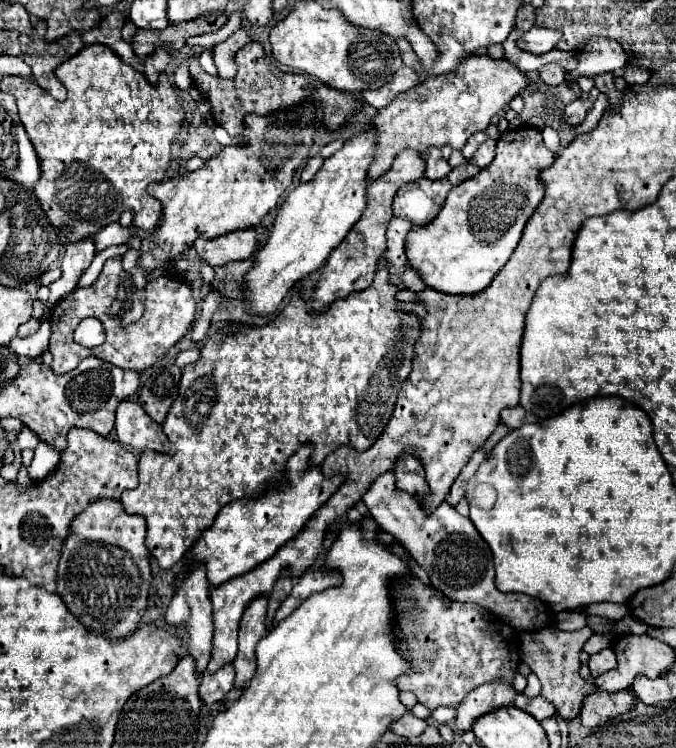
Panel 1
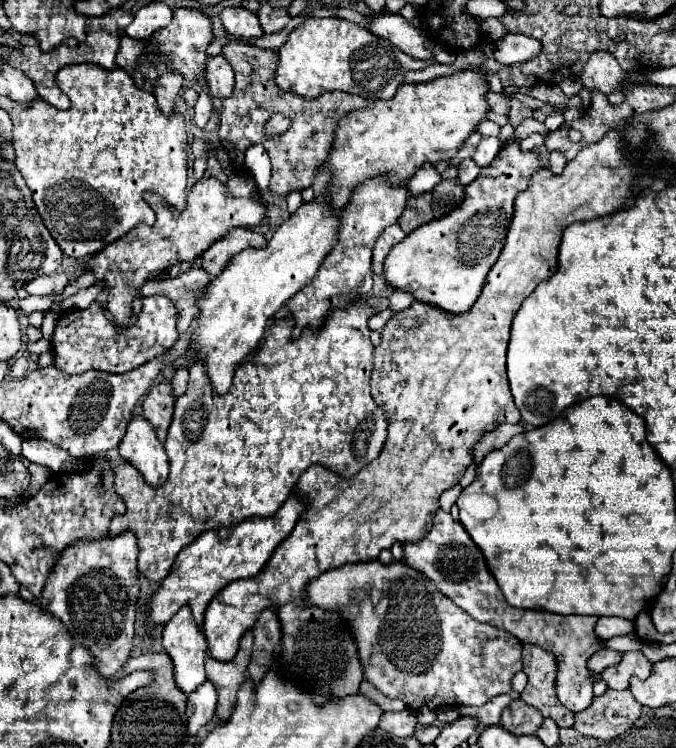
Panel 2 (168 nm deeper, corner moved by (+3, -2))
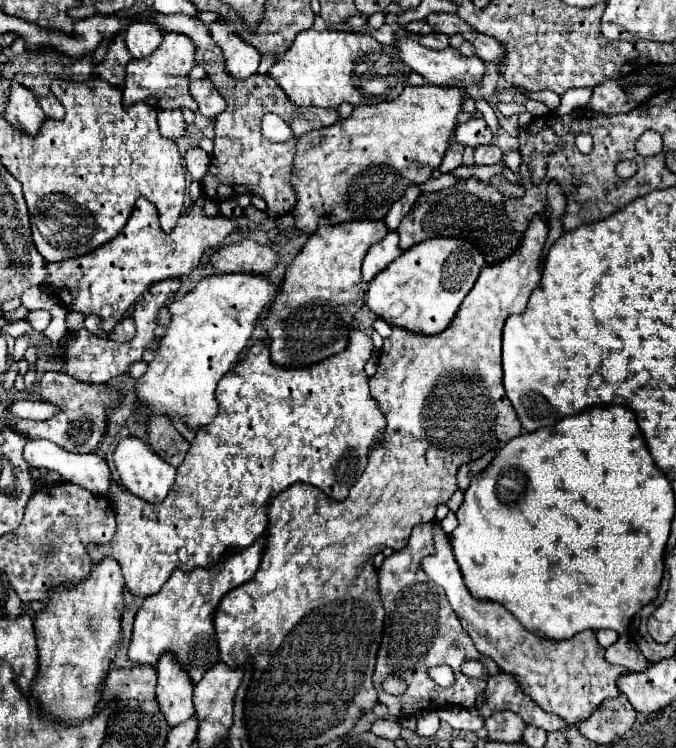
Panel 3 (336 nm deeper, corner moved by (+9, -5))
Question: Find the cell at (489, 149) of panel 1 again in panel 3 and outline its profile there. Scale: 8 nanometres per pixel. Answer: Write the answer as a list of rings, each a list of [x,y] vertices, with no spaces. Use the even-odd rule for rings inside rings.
[[[493,144],[475,148],[475,162],[477,164],[499,164],[501,158],[503,158],[503,152]]]

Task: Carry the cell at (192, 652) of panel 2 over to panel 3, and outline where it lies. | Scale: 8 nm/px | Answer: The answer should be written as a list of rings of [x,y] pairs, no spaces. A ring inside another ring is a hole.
[[[163,654],[157,664],[157,690],[155,698],[157,704],[169,724],[169,728],[179,726],[181,722],[189,720],[193,710],[193,682],[189,682],[189,676],[185,670],[175,664],[173,654]]]

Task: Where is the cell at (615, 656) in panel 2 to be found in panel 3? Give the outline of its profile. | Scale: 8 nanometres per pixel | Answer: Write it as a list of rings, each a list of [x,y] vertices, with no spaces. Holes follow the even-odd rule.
[[[621,636],[613,646],[605,650],[605,660],[611,664],[625,666],[629,672],[645,672],[647,658],[641,654],[639,646],[633,644],[629,636]]]

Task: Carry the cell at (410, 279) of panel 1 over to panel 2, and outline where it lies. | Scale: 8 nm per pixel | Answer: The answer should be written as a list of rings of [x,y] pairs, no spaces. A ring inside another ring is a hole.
[[[395,289],[389,301],[391,301],[391,303],[389,303],[389,307],[391,307],[393,311],[399,311],[399,309],[409,307],[415,299],[413,299],[413,295],[411,295],[409,291],[405,291],[405,289]]]

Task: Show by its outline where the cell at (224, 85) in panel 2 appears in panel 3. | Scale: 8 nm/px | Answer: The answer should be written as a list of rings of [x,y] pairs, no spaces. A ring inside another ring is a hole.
[[[197,80],[191,84],[191,96],[199,104],[199,112],[205,118],[215,118],[225,110],[225,100],[205,80]]]

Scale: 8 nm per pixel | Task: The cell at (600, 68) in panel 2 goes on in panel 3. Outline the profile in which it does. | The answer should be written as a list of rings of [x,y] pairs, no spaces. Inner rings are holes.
[[[605,80],[597,88],[593,88],[589,108],[599,114],[619,114],[631,112],[633,108],[637,108],[637,102],[629,100],[625,90],[621,90],[621,86],[615,80]]]

